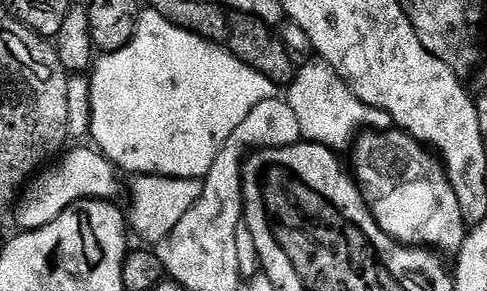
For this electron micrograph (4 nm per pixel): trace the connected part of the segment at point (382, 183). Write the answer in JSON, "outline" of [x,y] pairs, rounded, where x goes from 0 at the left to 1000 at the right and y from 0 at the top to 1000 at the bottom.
{"outline":[[[752,447],[727,485],[725,522],[723,601],[760,711],[760,732],[789,804],[836,845],[873,845],[908,873],[947,866],[949,835],[961,808],[961,773],[945,735],[945,694],[936,694],[936,653],[928,653],[916,581],[885,512],[823,447]]]}

